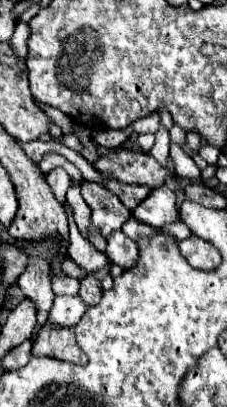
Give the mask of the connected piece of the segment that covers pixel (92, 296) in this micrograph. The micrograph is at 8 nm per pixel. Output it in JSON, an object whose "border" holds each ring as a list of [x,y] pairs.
{"border":[[[108,263],[106,267],[102,267],[102,269],[90,273],[88,277],[82,279],[80,297],[86,297],[86,301],[90,301],[90,307],[100,301],[100,297],[102,297],[102,285],[100,285],[100,281],[110,273],[110,267],[112,267],[112,263]]]}

